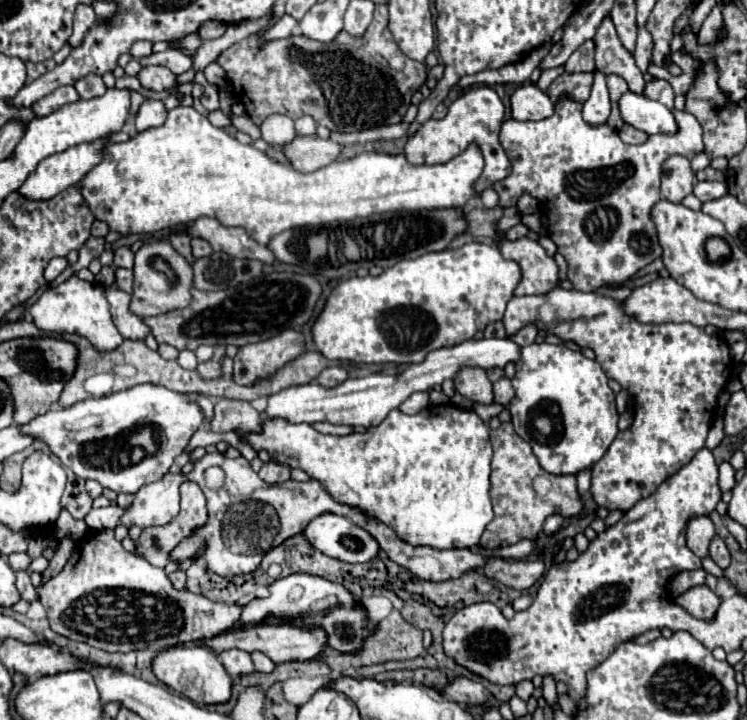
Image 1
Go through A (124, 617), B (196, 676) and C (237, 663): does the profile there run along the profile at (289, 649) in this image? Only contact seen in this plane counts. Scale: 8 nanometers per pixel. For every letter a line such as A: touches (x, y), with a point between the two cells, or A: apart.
A: touches (224, 632)
B: touches (209, 647)
C: touches (234, 648)

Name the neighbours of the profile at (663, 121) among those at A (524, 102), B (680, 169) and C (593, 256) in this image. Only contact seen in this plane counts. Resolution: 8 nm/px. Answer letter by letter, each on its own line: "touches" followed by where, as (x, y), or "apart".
A: apart
B: apart
C: touches (666, 133)

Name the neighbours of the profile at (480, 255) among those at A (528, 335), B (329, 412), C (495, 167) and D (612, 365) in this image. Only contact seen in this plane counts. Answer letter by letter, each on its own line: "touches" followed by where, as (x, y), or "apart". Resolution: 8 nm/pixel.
A: apart
B: touches (438, 349)
C: apart
D: touches (505, 307)

